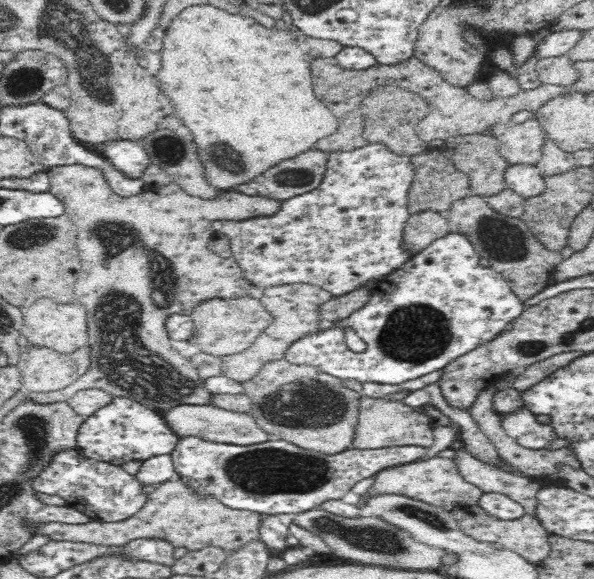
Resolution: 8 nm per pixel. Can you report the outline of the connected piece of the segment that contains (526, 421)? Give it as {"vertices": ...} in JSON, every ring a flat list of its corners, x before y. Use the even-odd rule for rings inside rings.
{"vertices":[[525,406,511,414,502,415,502,427,507,436,529,450,544,449,556,438,553,427,542,425]]}

